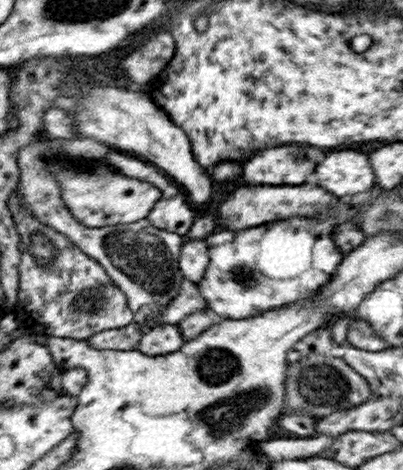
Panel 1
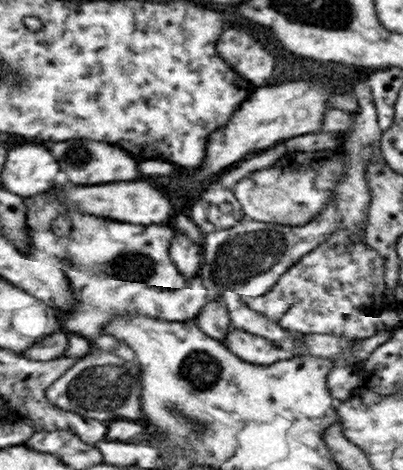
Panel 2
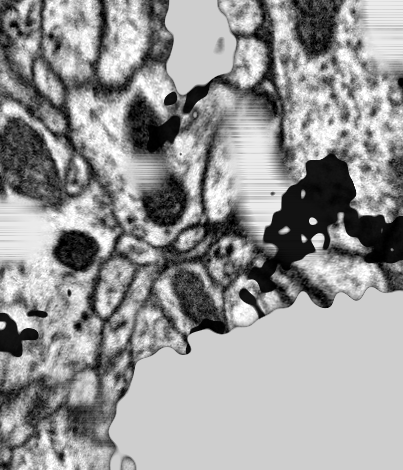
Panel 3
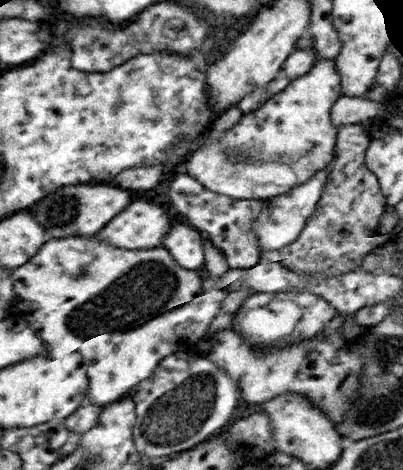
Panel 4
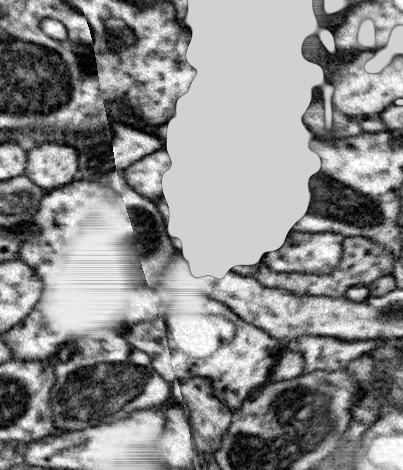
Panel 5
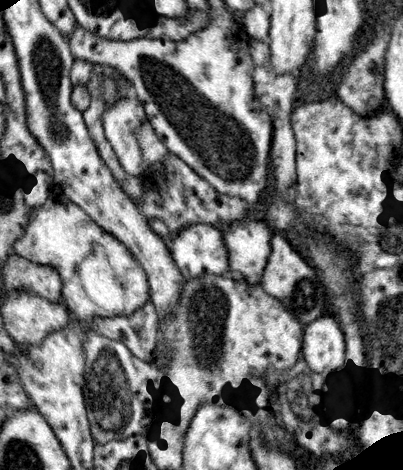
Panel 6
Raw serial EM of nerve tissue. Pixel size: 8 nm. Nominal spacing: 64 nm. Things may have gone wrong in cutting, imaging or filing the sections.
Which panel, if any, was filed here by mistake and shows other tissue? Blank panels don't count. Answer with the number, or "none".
none

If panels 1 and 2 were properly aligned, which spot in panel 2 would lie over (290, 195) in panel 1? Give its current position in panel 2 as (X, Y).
(82, 195)

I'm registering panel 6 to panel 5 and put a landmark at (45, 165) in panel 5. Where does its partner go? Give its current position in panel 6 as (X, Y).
(325, 354)

